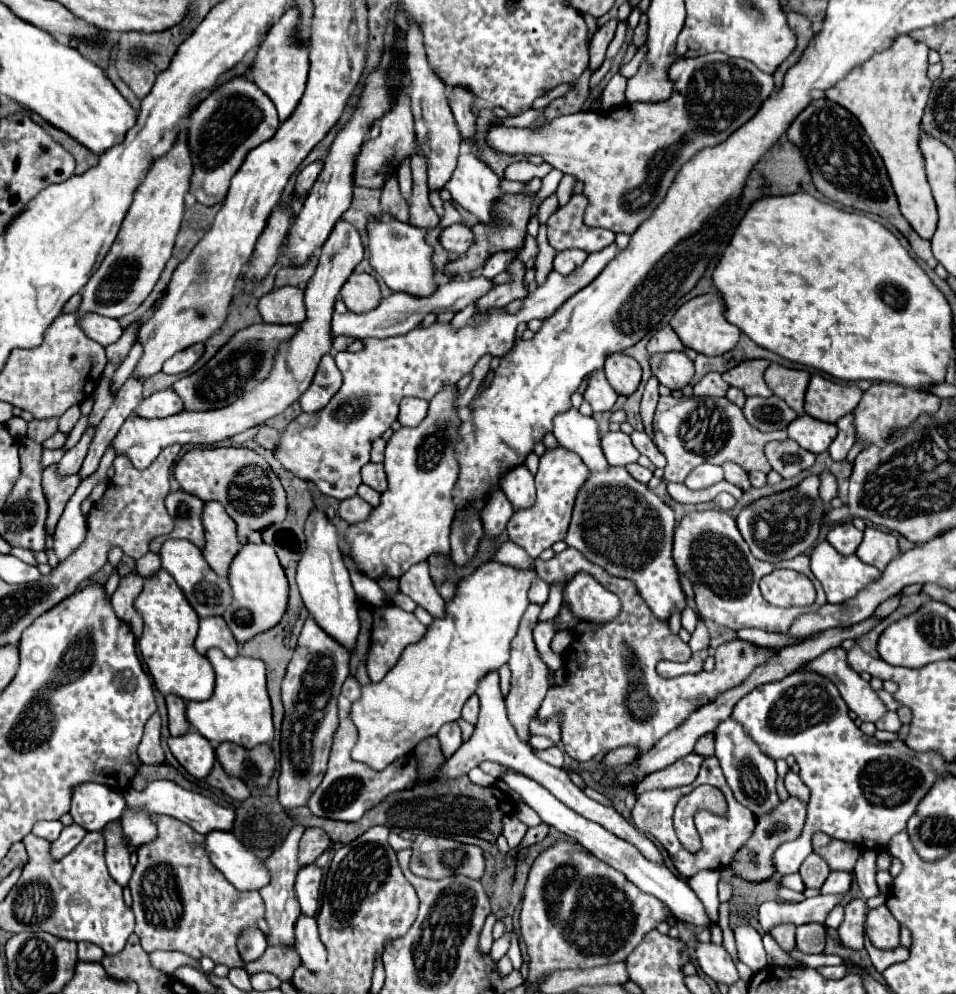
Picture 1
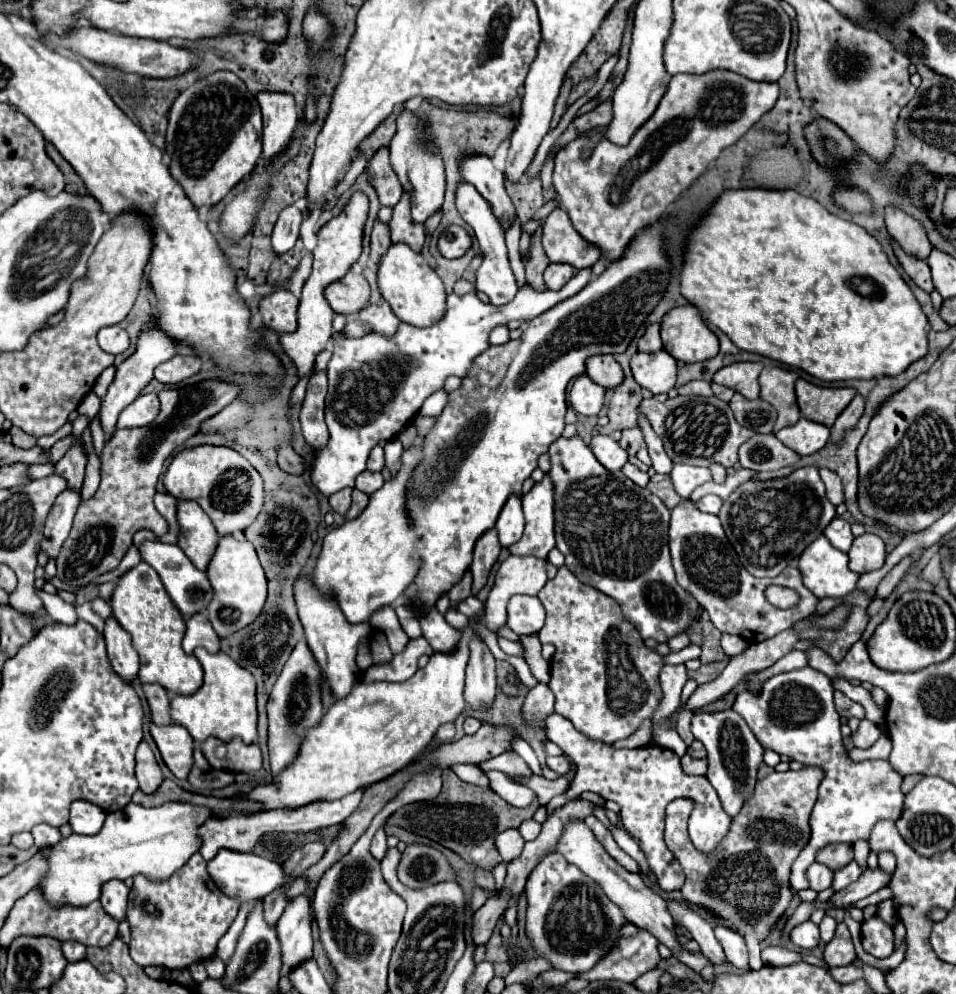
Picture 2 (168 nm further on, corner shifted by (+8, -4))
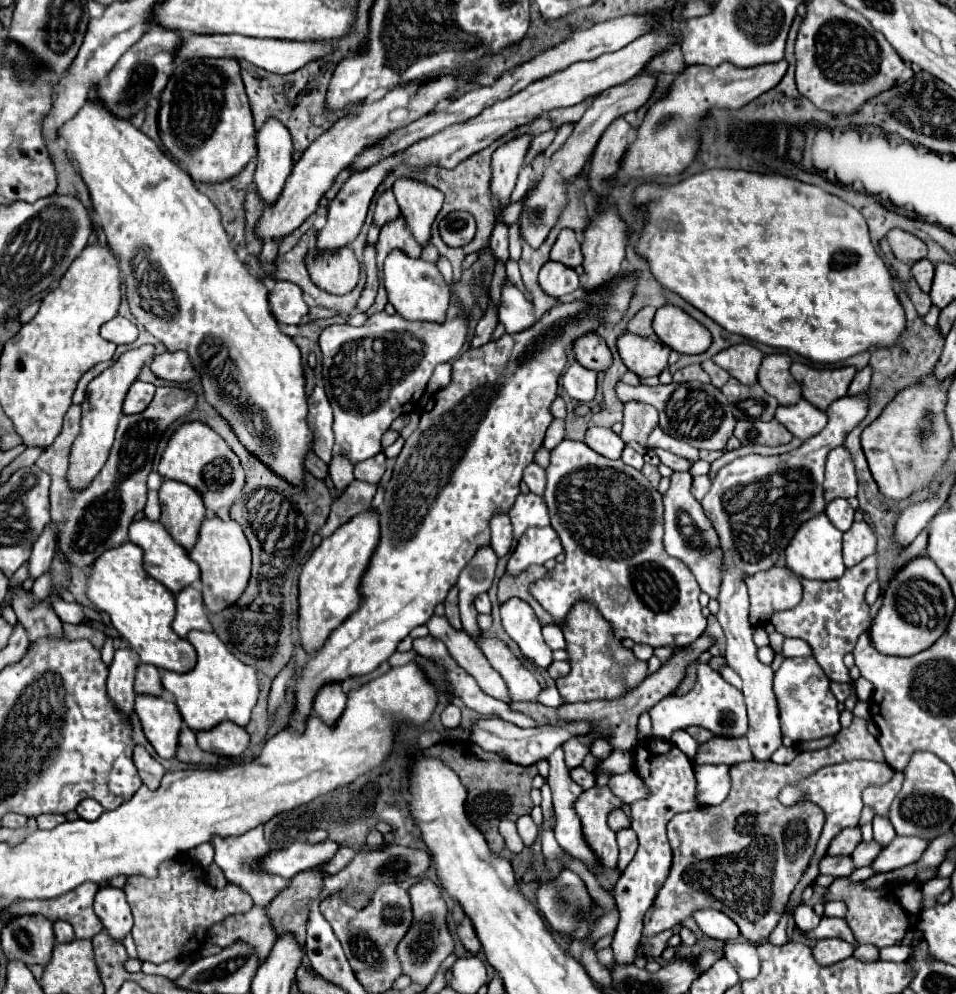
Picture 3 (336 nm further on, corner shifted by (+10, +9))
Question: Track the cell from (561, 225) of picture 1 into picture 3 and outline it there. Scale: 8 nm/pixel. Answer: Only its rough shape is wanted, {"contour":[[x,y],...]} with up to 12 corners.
{"contour":[[563,229],[551,249],[551,261],[571,269],[583,263],[581,245]]}

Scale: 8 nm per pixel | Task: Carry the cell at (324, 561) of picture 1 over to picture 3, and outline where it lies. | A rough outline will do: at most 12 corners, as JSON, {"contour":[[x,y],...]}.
{"contour":[[325,685],[313,715],[333,727],[345,711],[341,685]]}

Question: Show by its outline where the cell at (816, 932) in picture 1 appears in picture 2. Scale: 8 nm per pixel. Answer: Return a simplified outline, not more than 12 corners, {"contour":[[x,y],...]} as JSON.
{"contour":[[811,920],[791,930],[791,942],[811,950],[819,942],[819,928]]}

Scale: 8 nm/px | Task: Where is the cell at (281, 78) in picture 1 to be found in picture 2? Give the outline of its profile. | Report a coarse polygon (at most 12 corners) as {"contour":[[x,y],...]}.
{"contour":[[259,92],[263,162],[279,156],[299,122],[289,92]]}

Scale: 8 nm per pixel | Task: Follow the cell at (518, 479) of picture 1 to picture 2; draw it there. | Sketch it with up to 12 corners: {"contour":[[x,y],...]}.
{"contour":[[511,494],[495,524],[501,546],[523,534],[521,494]]}

